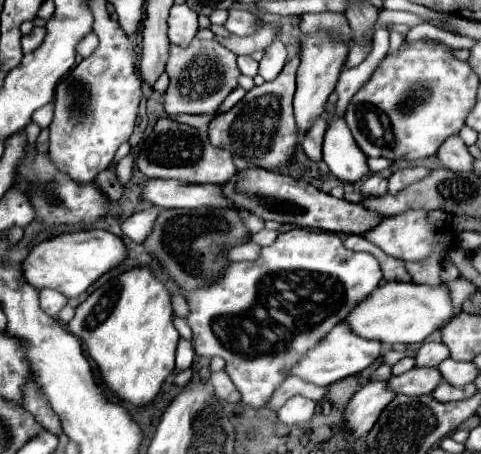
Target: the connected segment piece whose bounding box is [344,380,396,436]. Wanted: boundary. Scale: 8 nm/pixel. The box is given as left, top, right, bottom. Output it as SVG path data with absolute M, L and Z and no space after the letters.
M370 380L362 390L354 394L354 398L348 402L344 410L344 418L348 428L356 434L362 436L366 434L374 424L384 406L392 402L396 394L388 390L388 380Z

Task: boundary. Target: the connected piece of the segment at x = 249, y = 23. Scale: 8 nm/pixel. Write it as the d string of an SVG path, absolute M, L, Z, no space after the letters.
M230 8L228 10L228 20L224 22L224 28L236 36L246 36L252 32L252 28L256 28L256 14L252 12L244 12L244 10L236 10Z

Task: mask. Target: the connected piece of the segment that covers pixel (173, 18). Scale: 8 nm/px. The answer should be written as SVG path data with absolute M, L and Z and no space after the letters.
M174 4L168 16L168 38L172 44L188 46L198 30L196 12L188 4Z

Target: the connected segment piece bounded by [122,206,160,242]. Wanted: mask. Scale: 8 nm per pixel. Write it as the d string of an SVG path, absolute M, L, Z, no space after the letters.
M152 206L152 208L148 208L148 210L142 210L142 212L138 212L138 214L132 214L128 220L124 220L122 232L124 232L128 238L136 240L136 242L144 242L146 236L150 234L150 230L152 230L152 224L154 224L158 212L160 212L160 208L154 208L154 206Z

